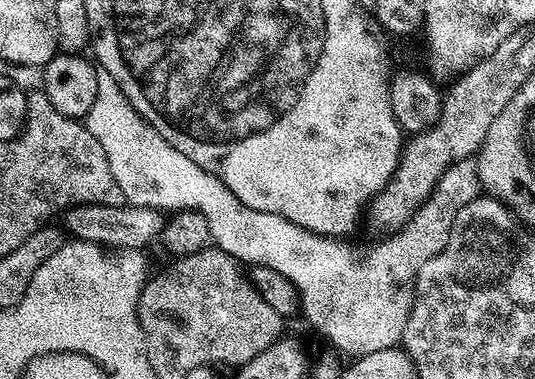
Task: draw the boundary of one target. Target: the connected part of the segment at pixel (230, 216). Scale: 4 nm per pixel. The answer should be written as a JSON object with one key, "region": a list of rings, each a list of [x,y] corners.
{"region":[[[97,69],[97,96],[93,100],[93,108],[89,108],[85,124],[109,159],[109,168],[113,168],[113,180],[121,184],[124,203],[153,208],[160,212],[199,210],[209,223],[211,241],[218,249],[233,256],[240,264],[264,266],[273,268],[273,272],[281,272],[281,276],[285,276],[285,280],[289,280],[299,293],[302,317],[307,317],[308,324],[317,333],[324,334],[332,342],[328,343],[340,355],[351,354],[352,359],[364,358],[369,352],[389,350],[402,343],[402,333],[405,332],[406,321],[409,320],[410,310],[414,306],[418,272],[445,248],[457,212],[481,194],[476,159],[462,158],[460,162],[454,162],[437,180],[425,204],[421,204],[419,211],[410,218],[404,229],[388,233],[368,250],[355,251],[350,246],[350,241],[314,234],[285,220],[285,216],[273,216],[273,212],[257,212],[257,208],[241,204],[241,200],[237,200],[237,196],[233,196],[233,192],[229,192],[229,188],[225,188],[225,184],[217,180],[217,176],[193,164],[189,156],[177,152],[177,148],[173,148],[173,144],[169,144],[169,140],[165,140],[161,132],[154,130],[133,108],[133,104],[129,104],[125,92],[121,92],[117,80],[113,80],[109,72]]]}

